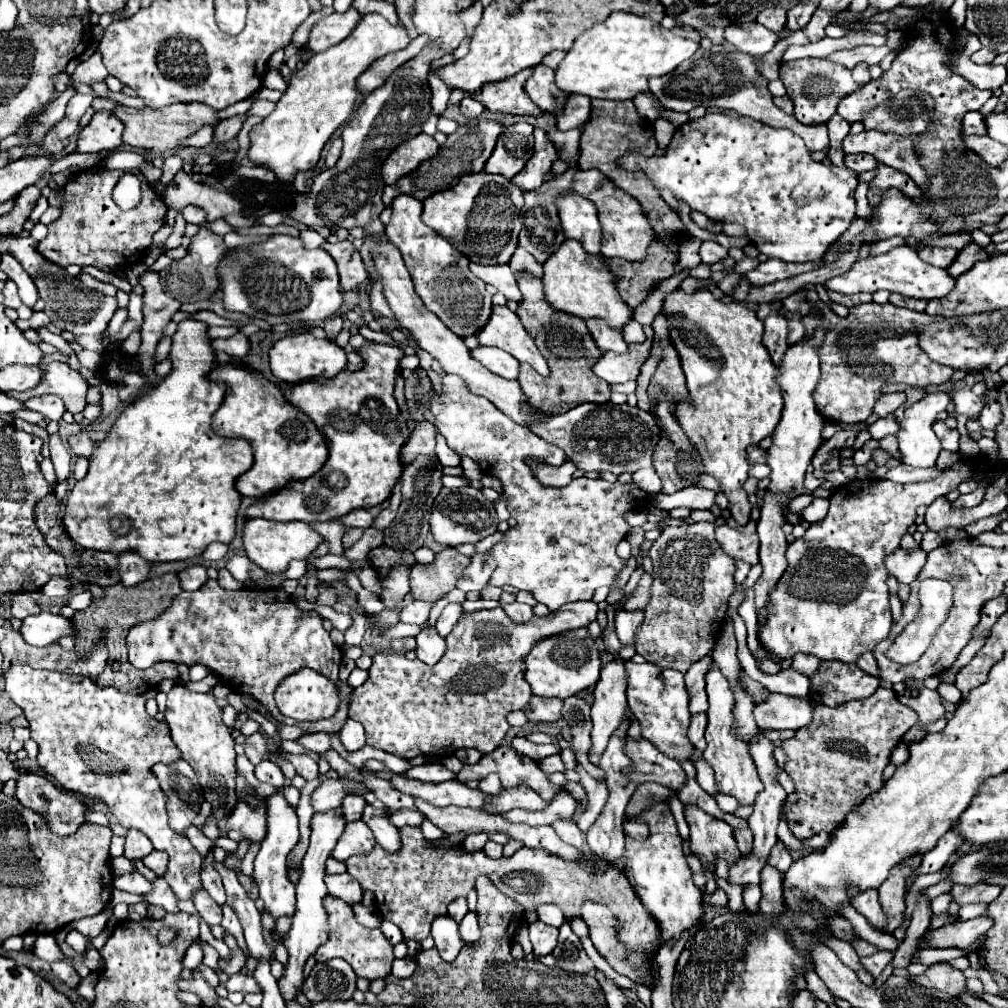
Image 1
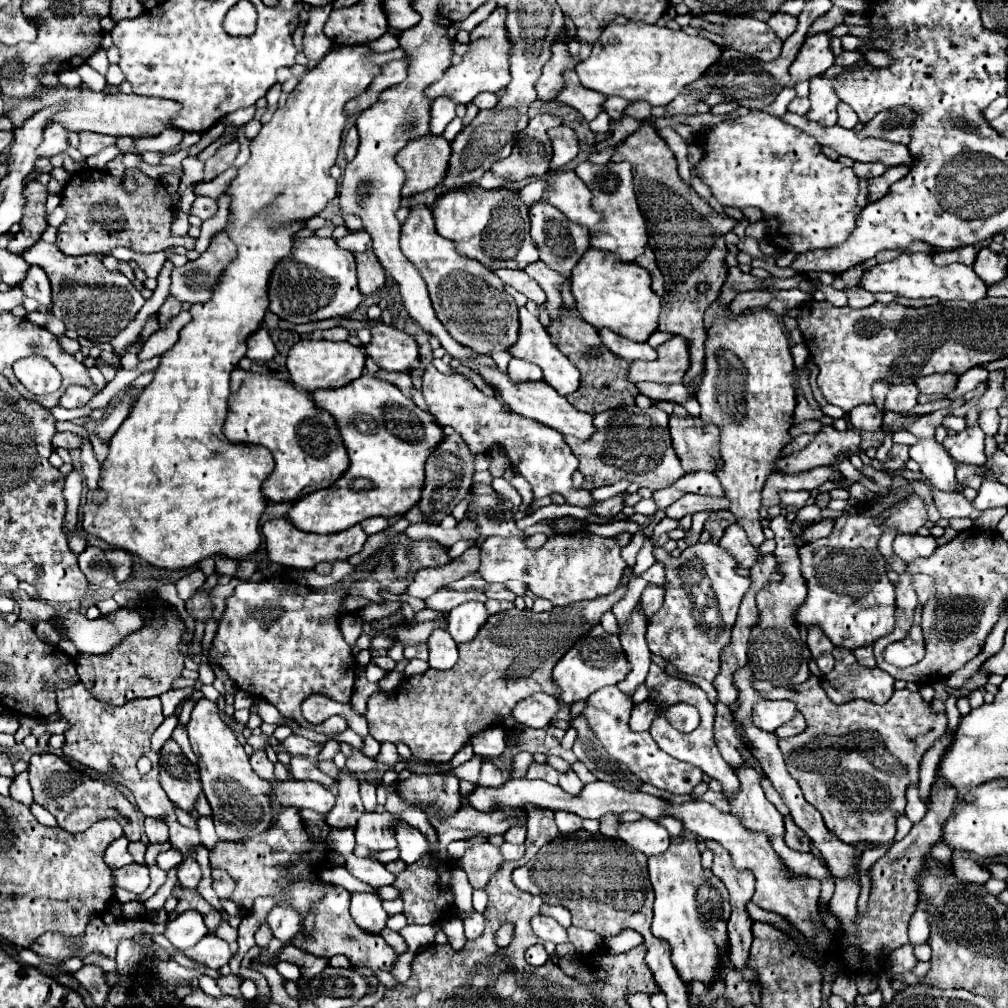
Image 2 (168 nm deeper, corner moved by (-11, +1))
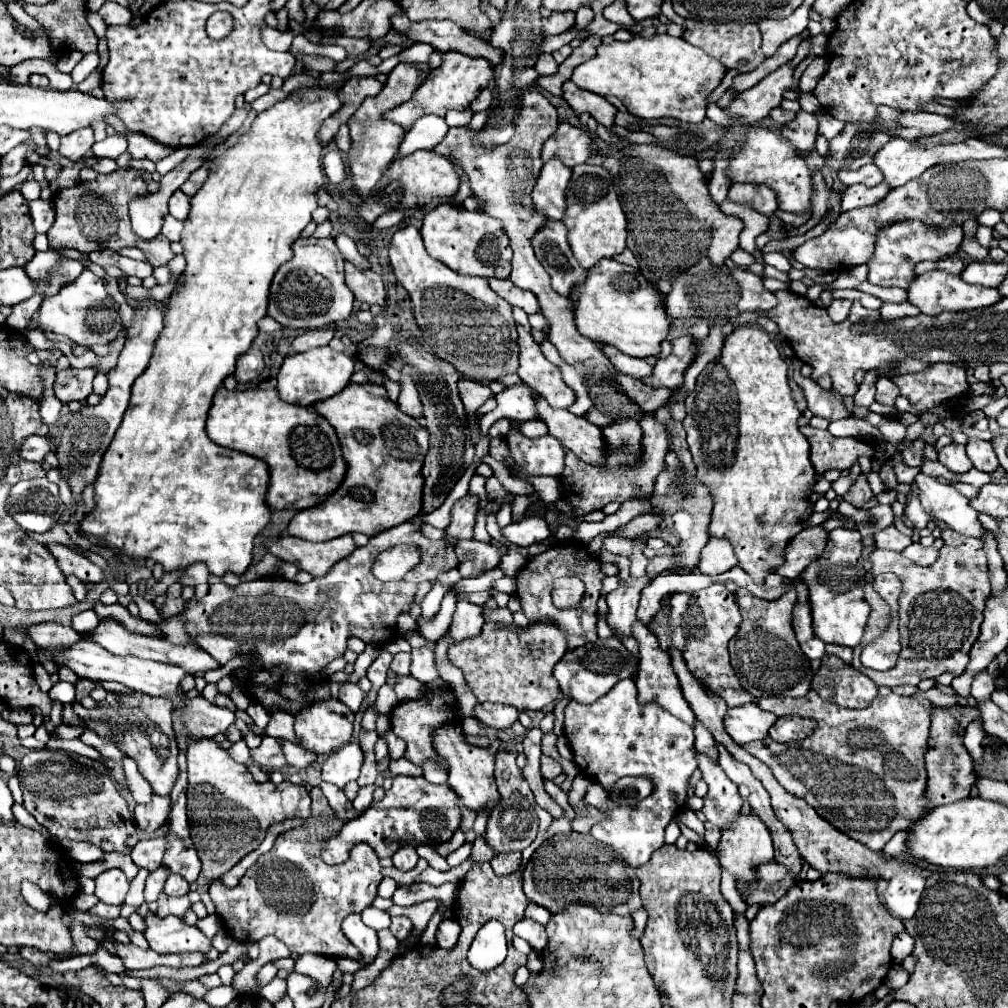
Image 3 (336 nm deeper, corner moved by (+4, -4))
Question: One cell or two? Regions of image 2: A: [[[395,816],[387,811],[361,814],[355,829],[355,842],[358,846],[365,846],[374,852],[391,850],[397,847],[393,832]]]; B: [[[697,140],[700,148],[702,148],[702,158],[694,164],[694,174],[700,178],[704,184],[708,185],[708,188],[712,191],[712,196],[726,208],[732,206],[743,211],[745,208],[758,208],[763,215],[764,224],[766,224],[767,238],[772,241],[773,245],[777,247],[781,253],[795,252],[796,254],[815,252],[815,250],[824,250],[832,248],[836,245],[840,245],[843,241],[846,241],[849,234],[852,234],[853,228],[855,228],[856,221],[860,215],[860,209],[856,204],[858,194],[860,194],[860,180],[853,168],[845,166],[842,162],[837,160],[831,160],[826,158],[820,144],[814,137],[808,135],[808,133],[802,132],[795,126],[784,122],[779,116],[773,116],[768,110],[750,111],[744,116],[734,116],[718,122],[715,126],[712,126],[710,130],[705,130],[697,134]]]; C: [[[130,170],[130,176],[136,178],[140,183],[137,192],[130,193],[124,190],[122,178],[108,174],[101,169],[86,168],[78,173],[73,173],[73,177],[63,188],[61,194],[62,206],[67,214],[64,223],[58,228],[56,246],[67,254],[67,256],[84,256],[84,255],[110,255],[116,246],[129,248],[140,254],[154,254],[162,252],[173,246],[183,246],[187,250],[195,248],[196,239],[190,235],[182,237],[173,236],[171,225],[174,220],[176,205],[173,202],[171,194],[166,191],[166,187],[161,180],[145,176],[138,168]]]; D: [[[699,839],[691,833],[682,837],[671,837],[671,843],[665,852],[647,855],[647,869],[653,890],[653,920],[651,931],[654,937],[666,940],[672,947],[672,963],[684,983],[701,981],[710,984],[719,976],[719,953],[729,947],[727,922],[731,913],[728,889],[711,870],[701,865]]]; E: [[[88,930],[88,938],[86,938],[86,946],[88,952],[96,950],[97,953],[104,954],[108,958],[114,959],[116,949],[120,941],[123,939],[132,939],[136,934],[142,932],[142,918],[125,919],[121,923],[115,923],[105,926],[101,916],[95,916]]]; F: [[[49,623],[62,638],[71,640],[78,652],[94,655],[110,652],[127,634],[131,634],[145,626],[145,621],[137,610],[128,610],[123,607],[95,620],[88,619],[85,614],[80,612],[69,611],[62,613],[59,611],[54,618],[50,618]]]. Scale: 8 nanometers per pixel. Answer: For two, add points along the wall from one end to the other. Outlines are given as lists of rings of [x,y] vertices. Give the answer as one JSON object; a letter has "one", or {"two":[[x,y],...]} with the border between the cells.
{"A":"one","B":"one","C":"one","D":"one","E":"one","F":"one"}

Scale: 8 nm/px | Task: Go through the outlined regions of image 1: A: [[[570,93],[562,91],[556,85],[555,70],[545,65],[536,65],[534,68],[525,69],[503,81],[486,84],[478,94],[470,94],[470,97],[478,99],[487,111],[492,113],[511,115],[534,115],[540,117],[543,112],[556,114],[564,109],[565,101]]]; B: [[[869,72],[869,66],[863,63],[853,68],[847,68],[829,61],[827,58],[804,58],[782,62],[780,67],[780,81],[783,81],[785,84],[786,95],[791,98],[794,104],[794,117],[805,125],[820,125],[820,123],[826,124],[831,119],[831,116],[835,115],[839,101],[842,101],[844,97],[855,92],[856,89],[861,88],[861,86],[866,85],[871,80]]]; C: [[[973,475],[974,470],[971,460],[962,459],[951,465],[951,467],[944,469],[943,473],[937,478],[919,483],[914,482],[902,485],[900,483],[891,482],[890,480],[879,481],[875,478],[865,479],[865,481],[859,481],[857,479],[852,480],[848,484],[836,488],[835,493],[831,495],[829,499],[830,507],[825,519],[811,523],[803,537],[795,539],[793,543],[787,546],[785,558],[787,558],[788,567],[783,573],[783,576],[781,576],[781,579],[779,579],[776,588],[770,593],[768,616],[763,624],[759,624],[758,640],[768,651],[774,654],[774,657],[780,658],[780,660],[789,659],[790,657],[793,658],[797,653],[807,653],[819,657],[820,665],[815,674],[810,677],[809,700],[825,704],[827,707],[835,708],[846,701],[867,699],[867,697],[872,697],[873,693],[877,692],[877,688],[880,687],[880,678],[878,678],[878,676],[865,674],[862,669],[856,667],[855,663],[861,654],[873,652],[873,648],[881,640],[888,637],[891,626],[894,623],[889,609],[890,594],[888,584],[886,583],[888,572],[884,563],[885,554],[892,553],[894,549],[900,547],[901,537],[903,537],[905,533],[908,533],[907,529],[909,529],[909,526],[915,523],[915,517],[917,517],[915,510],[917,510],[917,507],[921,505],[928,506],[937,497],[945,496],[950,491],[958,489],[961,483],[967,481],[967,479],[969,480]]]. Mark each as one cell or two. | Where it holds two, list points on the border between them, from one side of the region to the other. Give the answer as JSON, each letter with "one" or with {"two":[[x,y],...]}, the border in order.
{"A":{"two":[[534,68],[524,83],[523,88],[543,111]]},"B":"one","C":{"two":[[820,660],[836,659],[854,663]]}}

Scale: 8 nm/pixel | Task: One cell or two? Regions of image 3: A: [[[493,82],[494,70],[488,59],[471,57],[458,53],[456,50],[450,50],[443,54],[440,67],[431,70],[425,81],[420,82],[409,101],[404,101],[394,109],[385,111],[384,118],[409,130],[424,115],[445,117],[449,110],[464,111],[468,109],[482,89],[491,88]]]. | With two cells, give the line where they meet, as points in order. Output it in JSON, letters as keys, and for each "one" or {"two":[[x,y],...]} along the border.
{"A":"one"}

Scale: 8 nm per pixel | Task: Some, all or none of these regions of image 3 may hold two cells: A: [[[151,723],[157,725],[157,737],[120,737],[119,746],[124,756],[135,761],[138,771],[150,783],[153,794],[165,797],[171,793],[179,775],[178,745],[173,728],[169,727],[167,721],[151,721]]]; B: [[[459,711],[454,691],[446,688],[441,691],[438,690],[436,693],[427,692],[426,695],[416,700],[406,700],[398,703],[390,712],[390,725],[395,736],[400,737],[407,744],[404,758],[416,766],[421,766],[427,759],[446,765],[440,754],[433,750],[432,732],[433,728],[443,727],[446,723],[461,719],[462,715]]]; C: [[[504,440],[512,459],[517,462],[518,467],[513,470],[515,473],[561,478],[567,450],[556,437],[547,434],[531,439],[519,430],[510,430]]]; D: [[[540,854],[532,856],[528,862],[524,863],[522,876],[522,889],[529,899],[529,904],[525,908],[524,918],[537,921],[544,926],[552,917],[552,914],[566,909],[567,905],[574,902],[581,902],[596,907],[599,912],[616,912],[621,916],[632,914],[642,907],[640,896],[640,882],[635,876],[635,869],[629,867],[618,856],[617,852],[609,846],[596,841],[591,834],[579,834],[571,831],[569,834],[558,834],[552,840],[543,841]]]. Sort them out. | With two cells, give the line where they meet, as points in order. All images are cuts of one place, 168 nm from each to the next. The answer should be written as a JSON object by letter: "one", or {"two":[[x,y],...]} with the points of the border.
{"A":"one","B":"one","C":"one","D":{"two":[[529,902],[536,902],[546,908],[551,914]]}}

